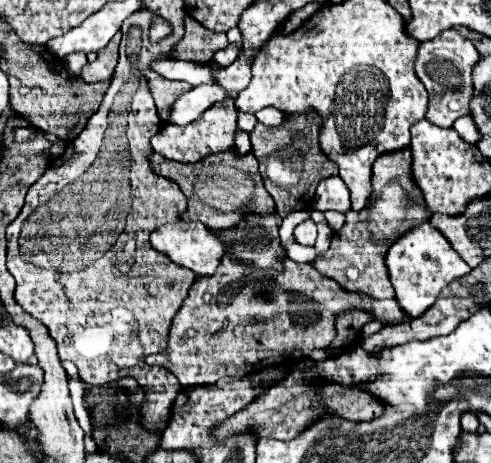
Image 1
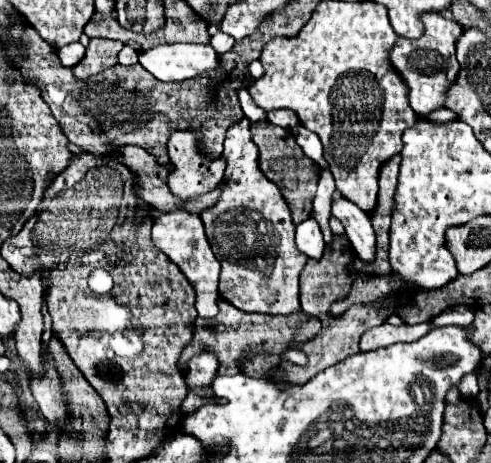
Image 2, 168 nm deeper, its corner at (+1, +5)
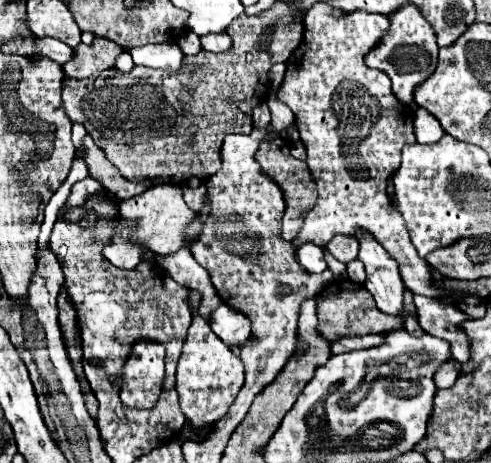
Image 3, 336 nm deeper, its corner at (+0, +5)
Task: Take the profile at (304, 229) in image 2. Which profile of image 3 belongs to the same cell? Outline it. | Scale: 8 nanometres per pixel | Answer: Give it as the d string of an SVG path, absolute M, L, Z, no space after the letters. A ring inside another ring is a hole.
M306 244L300 248L298 252L298 262L308 270L308 272L324 272L326 270L326 260L324 260L324 252L318 246Z

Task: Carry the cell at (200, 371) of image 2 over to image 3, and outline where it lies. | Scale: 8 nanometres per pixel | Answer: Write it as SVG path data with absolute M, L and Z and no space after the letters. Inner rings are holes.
M194 290L190 292L190 302L192 326L182 348L182 356L178 360L176 392L180 396L180 408L186 416L186 422L192 428L206 428L214 426L220 418L224 418L228 408L236 400L236 394L244 384L244 364L240 360L238 350L224 346L224 342L216 338L216 334L212 334L208 322L198 312L200 296Z

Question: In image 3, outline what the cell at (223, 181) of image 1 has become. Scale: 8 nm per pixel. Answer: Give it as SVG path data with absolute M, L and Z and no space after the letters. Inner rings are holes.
M84 136L82 142L84 150L82 152L74 152L74 158L82 158L88 166L90 174L96 174L96 178L100 178L100 182L104 182L104 186L116 194L120 200L138 196L140 192L144 192L146 188L150 188L150 182L128 182L126 178L120 176L120 172L116 170L116 166L106 158L106 154L96 146L96 142L90 136Z

